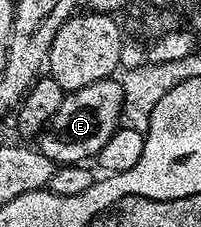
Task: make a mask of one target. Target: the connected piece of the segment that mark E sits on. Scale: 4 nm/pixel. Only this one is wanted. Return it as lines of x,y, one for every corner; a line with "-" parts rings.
114,77
102,78
64,97
57,116
37,135
37,149
56,164
83,164
105,148
105,140
119,129
123,118
122,84

